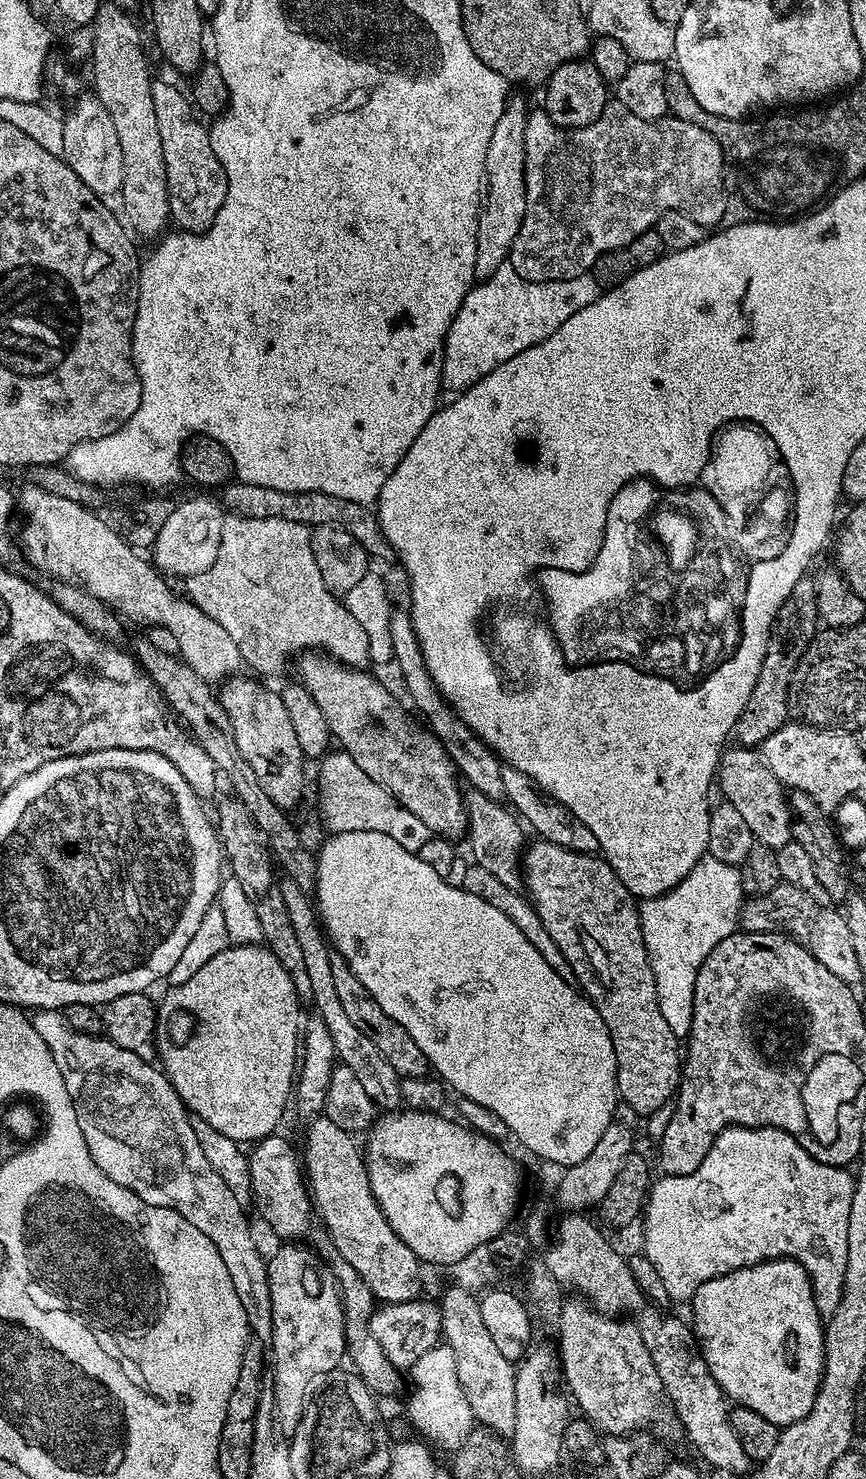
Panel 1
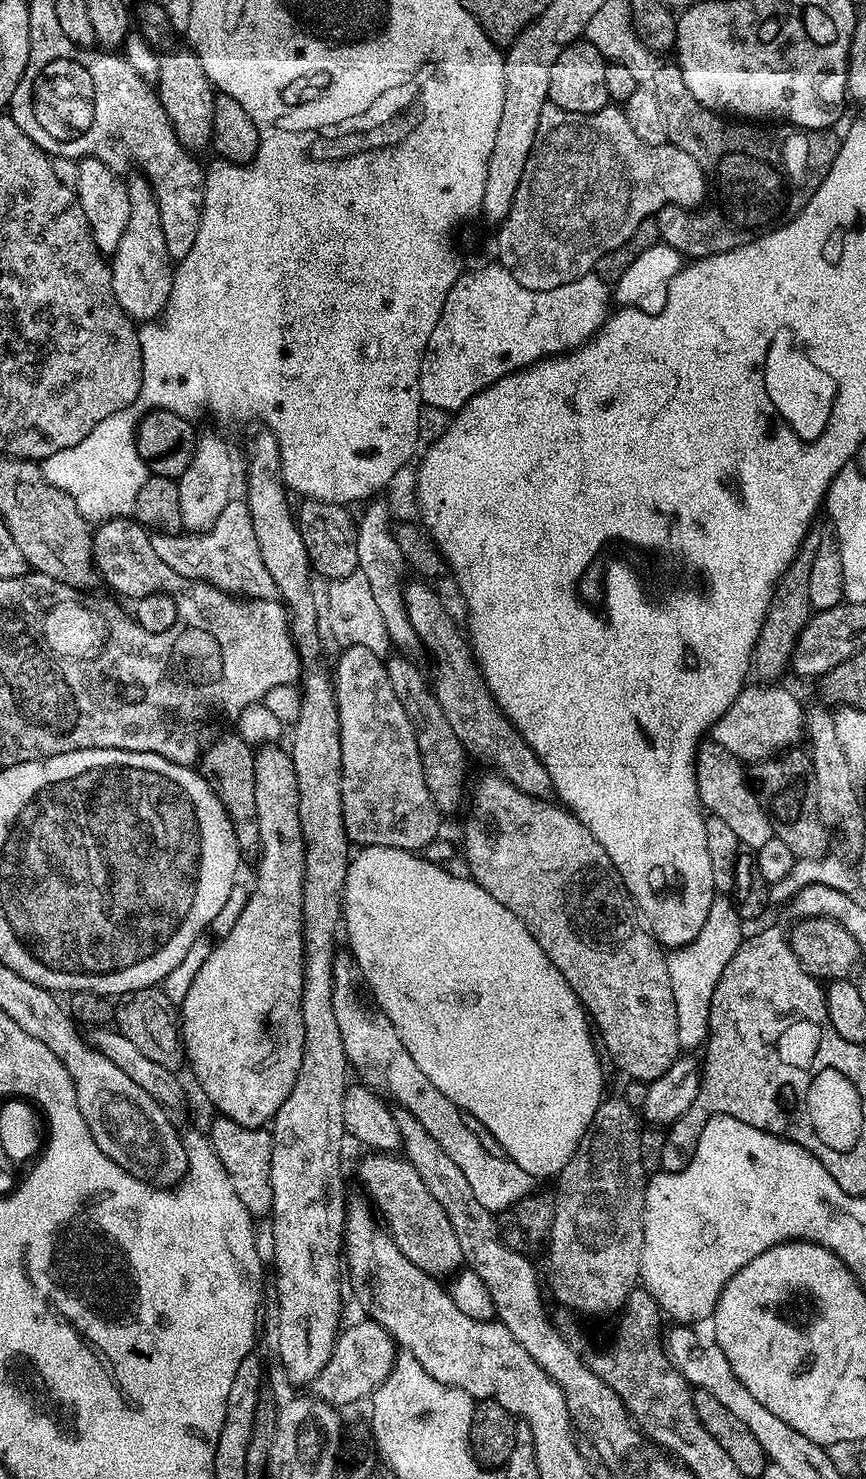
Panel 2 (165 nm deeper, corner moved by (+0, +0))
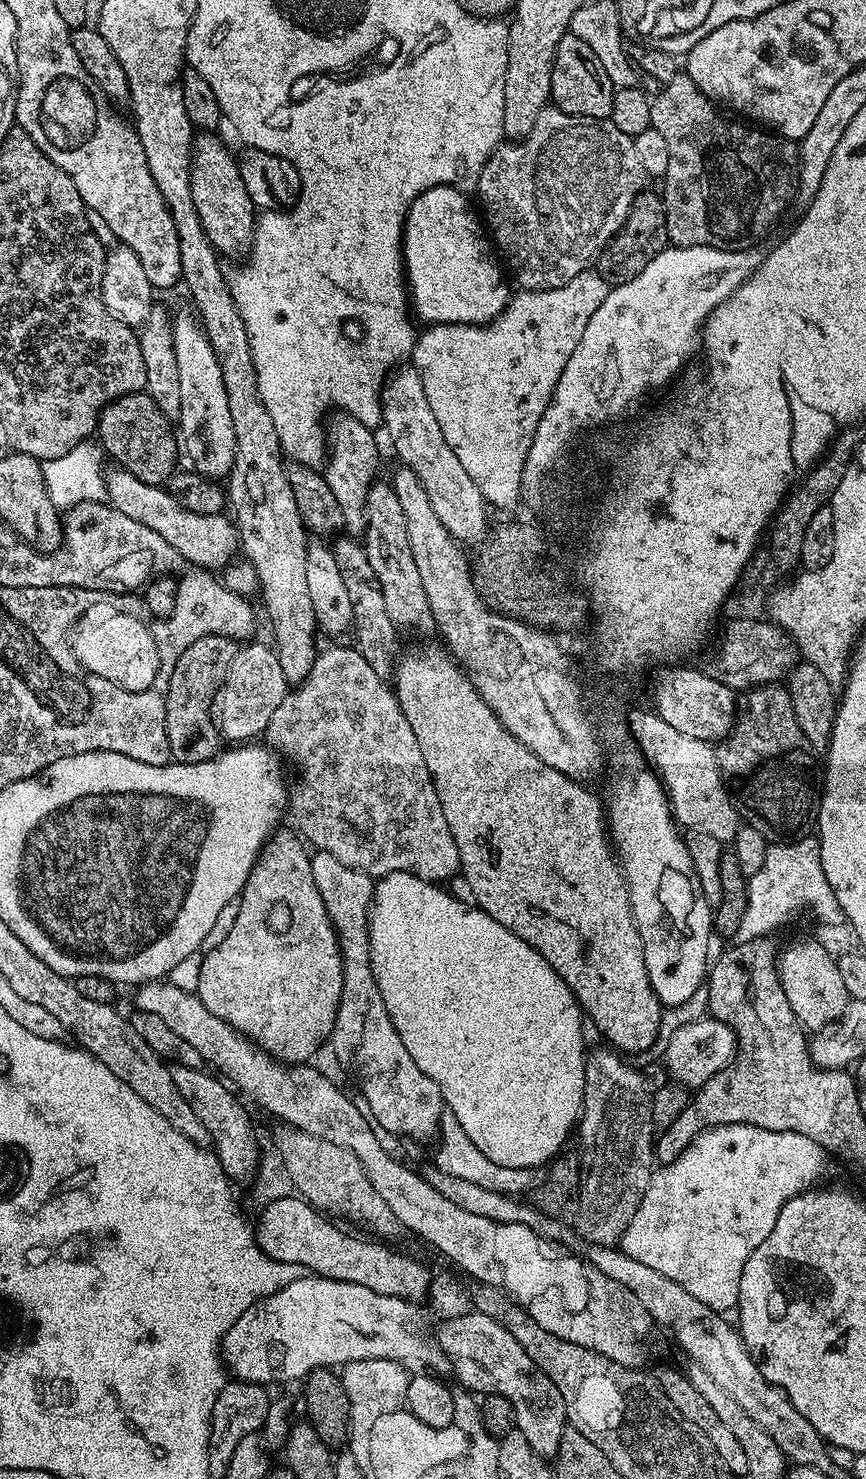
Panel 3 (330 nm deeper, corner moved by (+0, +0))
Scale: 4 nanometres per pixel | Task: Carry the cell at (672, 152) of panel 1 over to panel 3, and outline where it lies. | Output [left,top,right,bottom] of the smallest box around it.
[478,106,646,292]

